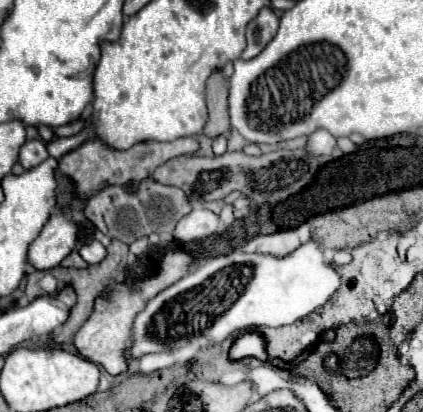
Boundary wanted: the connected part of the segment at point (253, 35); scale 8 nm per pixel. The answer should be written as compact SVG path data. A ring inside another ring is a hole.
M262 8L260 14L248 24L246 28L246 48L242 52L244 60L250 60L266 48L266 44L276 36L278 32L278 18L270 8Z

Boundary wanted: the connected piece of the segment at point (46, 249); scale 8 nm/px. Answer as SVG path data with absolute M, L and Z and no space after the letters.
M58 210L44 224L40 236L28 246L28 262L36 270L56 268L76 246L78 226L68 210Z

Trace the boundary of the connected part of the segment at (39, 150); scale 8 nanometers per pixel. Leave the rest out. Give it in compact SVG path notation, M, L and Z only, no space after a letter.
M28 140L20 148L20 164L22 164L22 168L26 172L32 170L32 168L36 168L46 158L48 158L48 150L46 150L46 144L42 140Z

